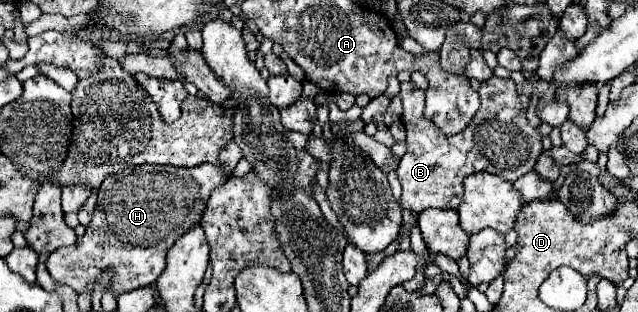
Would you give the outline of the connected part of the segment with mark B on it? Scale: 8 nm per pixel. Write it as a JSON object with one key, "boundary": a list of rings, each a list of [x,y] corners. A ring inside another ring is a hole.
{"boundary":[[[492,76],[482,82],[480,108],[470,126],[456,136],[444,136],[430,120],[424,118],[424,90],[414,82],[400,84],[402,98],[402,124],[406,128],[408,150],[400,158],[398,178],[402,184],[402,196],[398,204],[414,214],[426,208],[458,208],[464,194],[464,178],[474,172],[490,172],[508,182],[518,180],[534,168],[534,162],[542,154],[542,134],[530,126],[526,112],[520,104],[516,84],[510,78]]]}

